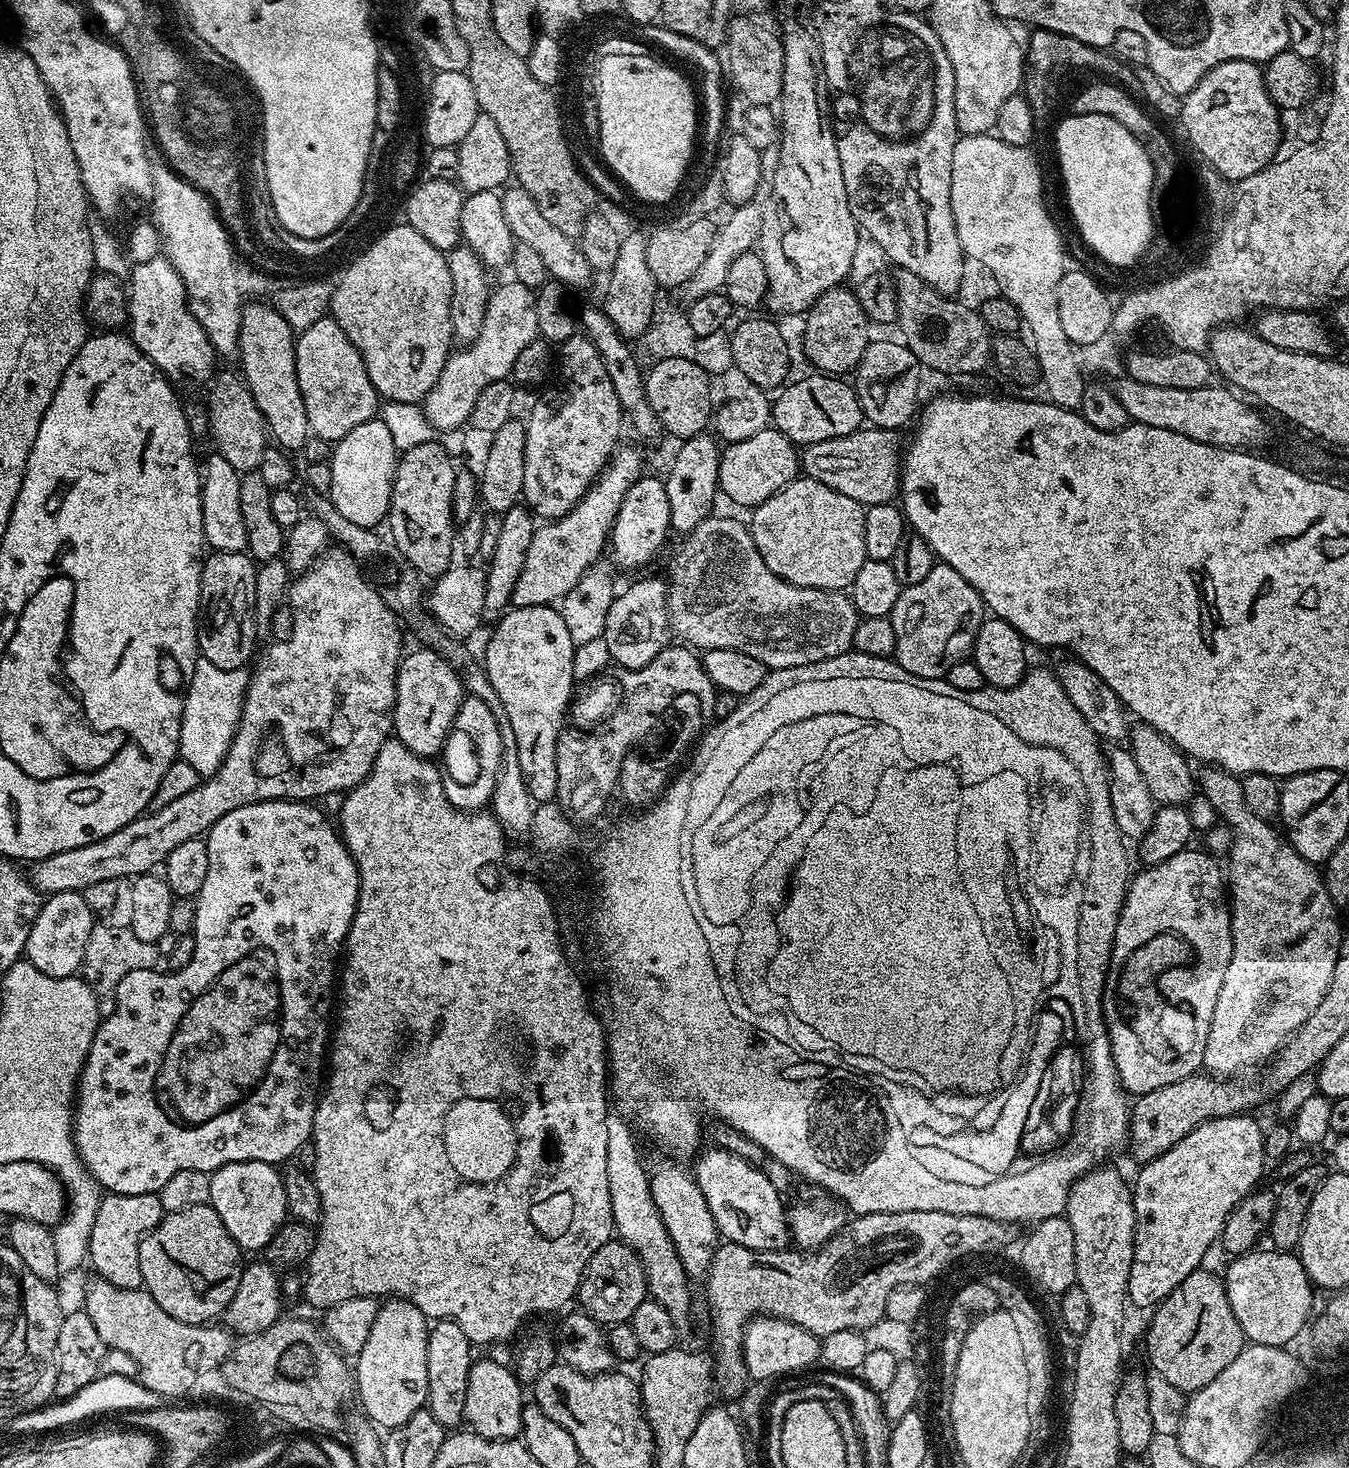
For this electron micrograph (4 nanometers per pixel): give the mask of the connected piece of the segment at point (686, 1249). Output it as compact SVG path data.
M667 1158L650 1172L650 1190L654 1198L654 1206L658 1206L658 1214L662 1214L662 1222L666 1222L666 1230L670 1234L670 1242L674 1242L674 1250L678 1250L678 1258L682 1258L682 1266L689 1278L707 1277L708 1268L716 1254L722 1237L702 1196L695 1175L683 1168L683 1163Z

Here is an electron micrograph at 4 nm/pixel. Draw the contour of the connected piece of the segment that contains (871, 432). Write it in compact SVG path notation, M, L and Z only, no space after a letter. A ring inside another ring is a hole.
M862 426L857 432L826 442L809 444L802 452L802 472L809 480L817 480L846 498L862 505L891 504L900 491L902 440L899 431L884 431L878 427Z

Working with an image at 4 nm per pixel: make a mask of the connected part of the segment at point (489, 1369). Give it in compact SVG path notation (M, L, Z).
M477 1359L470 1370L470 1382L466 1382L466 1406L464 1420L471 1431L487 1440L515 1440L521 1435L522 1414L526 1407L521 1381L511 1367L499 1364L496 1360Z

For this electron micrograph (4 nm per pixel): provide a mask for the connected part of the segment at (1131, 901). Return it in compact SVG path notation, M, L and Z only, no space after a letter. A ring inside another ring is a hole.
M1182 850L1166 862L1149 864L1141 867L1137 876L1133 875L1128 882L1128 893L1118 918L1118 926L1112 943L1112 953L1105 974L1104 996L1101 998L1101 1010L1104 1012L1104 1024L1108 1031L1109 1044L1120 1085L1133 1097L1144 1096L1150 1090L1158 1090L1162 1086L1170 1086L1174 1082L1182 1082L1182 1078L1197 1075L1201 1071L1206 1054L1206 1038L1210 1035L1210 1022L1214 1022L1214 1005L1218 1002L1218 994L1222 991L1222 981L1226 978L1226 966L1230 966L1232 957L1232 913L1230 900L1226 895L1226 880L1215 859L1204 850L1188 852Z

